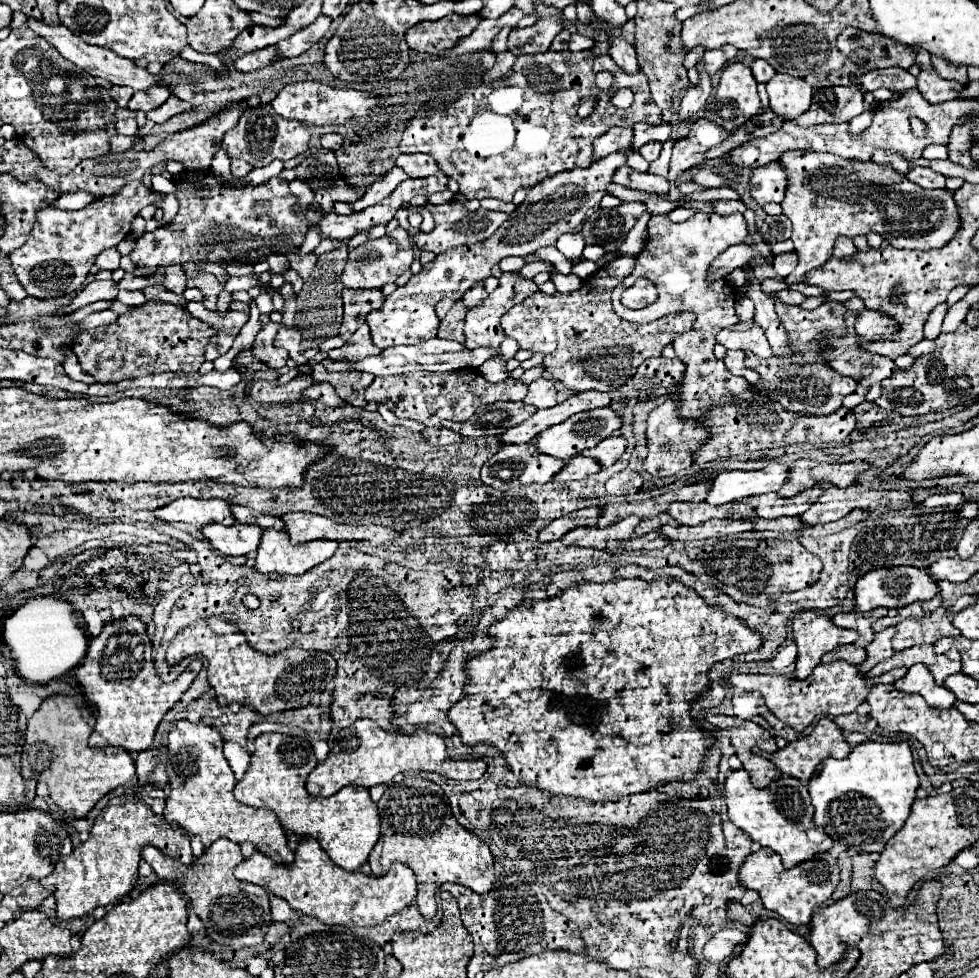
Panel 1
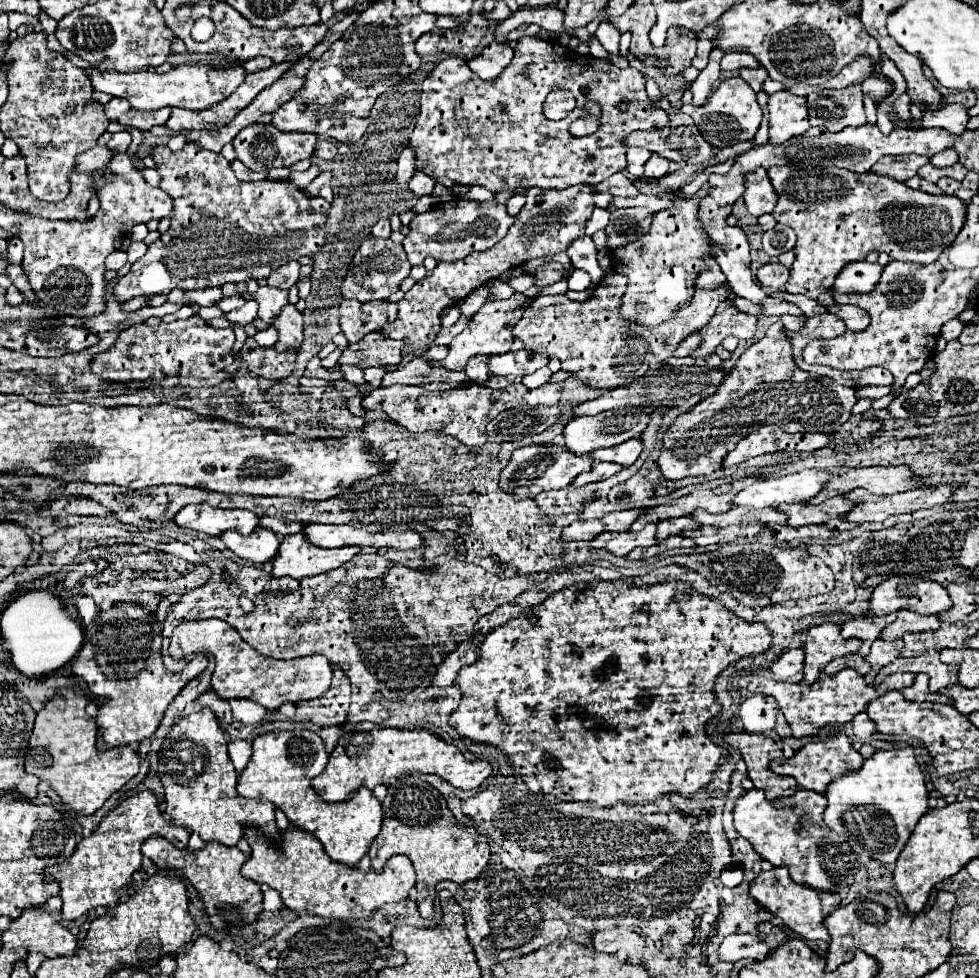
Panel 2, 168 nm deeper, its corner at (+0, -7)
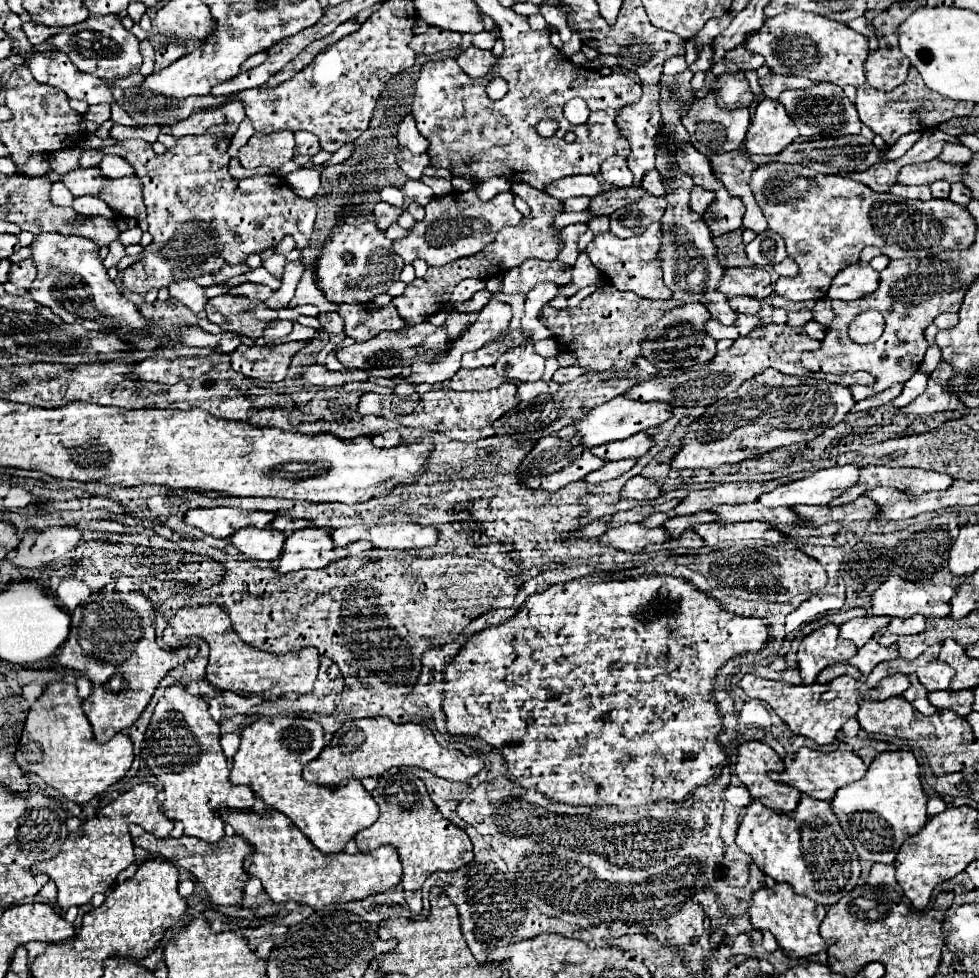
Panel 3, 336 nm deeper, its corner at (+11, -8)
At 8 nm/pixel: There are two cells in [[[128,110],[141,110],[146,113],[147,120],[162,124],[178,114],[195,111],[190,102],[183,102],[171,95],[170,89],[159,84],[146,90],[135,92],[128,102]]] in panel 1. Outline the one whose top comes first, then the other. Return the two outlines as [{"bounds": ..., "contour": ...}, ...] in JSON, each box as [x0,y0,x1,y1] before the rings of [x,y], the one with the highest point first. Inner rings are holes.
[{"bounds":[128,85,171,113],"contour":[[[153,85],[146,90],[135,92],[128,102],[128,110],[141,110],[144,113],[156,110],[165,100],[170,98],[171,92],[169,88]]]},{"bounds":[146,95,195,124],"contour":[[[170,95],[156,110],[146,113],[147,120],[154,121],[155,124],[162,124],[178,114],[195,111],[195,107],[190,102],[183,102],[177,96]]]}]

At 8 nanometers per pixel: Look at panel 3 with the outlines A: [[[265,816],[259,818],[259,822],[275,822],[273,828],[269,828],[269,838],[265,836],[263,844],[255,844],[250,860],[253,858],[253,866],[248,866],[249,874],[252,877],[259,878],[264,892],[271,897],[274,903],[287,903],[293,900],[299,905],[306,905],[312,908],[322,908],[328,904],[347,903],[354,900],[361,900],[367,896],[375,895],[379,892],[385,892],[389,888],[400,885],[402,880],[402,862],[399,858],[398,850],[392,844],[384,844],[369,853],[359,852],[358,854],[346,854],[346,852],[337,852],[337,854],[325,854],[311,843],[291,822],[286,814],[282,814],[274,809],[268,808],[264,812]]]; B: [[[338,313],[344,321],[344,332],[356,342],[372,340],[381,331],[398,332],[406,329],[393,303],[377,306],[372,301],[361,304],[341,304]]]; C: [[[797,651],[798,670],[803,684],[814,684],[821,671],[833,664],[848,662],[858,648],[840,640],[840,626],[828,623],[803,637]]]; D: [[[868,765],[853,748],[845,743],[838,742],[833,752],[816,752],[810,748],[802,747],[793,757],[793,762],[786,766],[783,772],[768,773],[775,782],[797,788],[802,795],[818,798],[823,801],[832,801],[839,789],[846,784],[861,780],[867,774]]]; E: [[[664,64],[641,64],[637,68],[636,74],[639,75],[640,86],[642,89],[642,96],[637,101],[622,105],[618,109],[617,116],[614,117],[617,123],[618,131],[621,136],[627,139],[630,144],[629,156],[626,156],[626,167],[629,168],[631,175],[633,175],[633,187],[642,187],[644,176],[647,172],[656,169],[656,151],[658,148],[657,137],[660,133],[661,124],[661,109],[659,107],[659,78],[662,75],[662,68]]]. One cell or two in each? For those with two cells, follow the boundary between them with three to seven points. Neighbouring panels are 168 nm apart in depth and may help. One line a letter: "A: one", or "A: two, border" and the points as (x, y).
A: one
B: one
C: one
D: one
E: one

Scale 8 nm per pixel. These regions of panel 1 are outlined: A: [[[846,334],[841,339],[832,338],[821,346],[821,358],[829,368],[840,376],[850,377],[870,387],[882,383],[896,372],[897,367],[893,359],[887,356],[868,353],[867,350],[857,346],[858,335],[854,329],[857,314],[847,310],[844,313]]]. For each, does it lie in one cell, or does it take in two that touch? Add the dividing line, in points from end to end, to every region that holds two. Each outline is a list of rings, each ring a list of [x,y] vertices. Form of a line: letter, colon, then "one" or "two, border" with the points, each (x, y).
A: one

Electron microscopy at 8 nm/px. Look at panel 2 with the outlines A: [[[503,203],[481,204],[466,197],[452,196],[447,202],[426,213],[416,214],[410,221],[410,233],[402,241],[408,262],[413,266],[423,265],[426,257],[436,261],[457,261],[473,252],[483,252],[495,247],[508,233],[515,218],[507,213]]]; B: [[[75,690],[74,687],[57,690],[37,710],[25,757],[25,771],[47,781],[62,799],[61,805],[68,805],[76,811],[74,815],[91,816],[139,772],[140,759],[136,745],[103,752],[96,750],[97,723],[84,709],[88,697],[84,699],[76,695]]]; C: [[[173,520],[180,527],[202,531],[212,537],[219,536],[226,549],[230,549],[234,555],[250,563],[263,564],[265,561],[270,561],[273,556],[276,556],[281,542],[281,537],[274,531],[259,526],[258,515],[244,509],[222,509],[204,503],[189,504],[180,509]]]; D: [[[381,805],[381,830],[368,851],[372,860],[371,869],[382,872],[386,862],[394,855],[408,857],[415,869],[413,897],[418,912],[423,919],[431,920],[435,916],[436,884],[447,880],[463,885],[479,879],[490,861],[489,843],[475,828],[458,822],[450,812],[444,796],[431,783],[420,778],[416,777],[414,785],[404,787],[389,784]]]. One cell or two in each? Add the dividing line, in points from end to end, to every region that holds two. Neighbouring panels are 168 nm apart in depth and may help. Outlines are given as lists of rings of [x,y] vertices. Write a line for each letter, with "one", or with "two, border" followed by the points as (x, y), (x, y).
A: one
B: one
C: two, border (259, 526), (247, 534), (241, 534), (236, 530), (228, 529), (223, 530), (218, 535)
D: one

